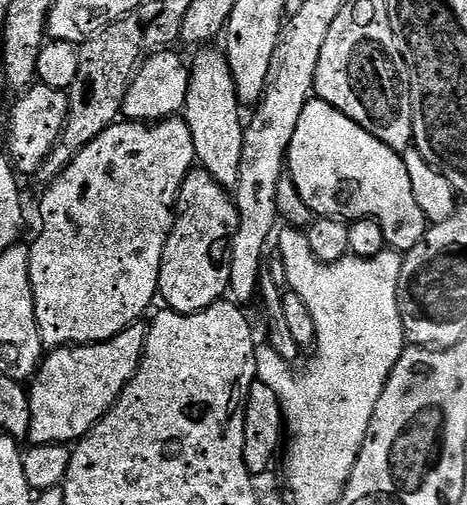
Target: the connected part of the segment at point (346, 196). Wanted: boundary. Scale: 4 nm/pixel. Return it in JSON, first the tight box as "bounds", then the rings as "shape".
{"bounds":[288,100,428,251],"shape":[[[311,100],[300,112],[300,124],[296,124],[288,155],[288,175],[314,216],[371,218],[383,230],[385,245],[395,251],[416,248],[426,234],[428,223],[420,204],[416,204],[402,154],[326,102]]]}

